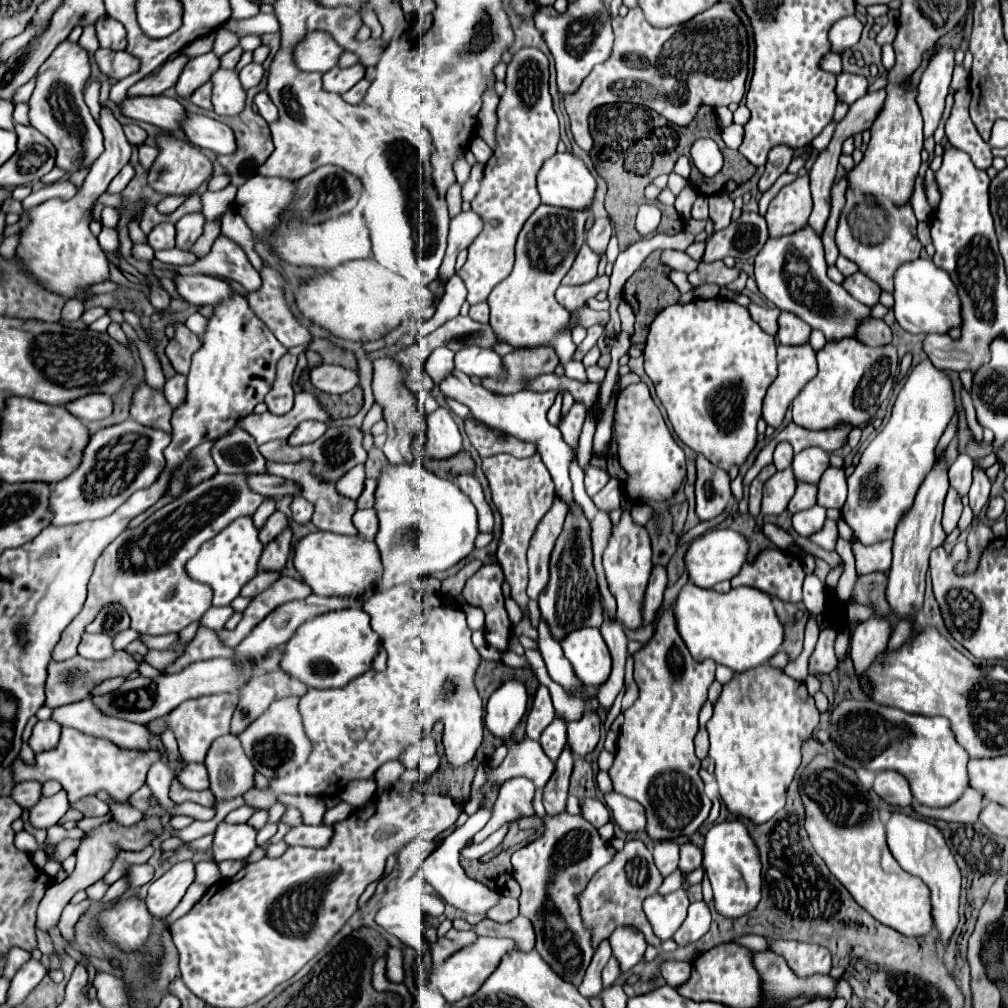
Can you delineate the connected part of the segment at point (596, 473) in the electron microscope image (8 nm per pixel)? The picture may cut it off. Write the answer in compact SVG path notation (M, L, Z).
M588 467L585 471L585 487L588 496L598 494L610 480L610 474L606 470L597 467Z

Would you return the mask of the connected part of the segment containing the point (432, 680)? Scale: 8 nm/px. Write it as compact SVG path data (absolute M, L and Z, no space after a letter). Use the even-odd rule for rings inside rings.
M394 586L392 590L382 590L378 592L376 596L368 598L368 602L364 602L364 612L370 614L372 618L372 630L376 632L382 642L382 647L387 653L387 668L386 672L376 672L376 670L368 670L366 674L354 678L352 682L348 682L344 688L330 688L330 690L318 690L318 688L310 688L302 698L300 698L300 714L304 718L304 730L306 730L306 736L310 738L312 742L312 754L308 758L308 762L300 768L296 768L290 776L284 776L284 778L272 778L268 780L268 786L266 788L258 788L258 786L252 786L252 790L248 790L248 794L242 794L244 802L250 804L250 806L256 806L256 808L270 808L274 802L276 802L276 796L278 794L312 794L312 796L336 796L340 794L348 782L352 780L362 780L362 778L374 778L376 770L388 762L388 760L398 760L400 754L410 748L412 744L416 744L422 736L422 730L432 730L432 726L436 722L442 722L444 725L442 742L446 758L453 767L462 766L466 764L468 760L472 760L474 752L478 750L480 742L482 742L482 732L484 732L484 726L482 726L482 698L476 690L476 684L474 684L474 674L482 662L482 656L480 652L476 650L476 646L472 644L470 640L470 628L466 624L466 616L460 608L458 602L450 600L450 598L444 598L444 596L438 596L438 594L422 594L418 590L414 590L412 586Z

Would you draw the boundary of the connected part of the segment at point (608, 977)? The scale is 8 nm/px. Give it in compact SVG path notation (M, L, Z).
M612 956L610 958L610 962L606 964L606 968L604 968L604 972L602 972L602 982L604 982L604 988L608 988L608 986L612 986L618 978L620 978L620 964L616 962L616 958Z

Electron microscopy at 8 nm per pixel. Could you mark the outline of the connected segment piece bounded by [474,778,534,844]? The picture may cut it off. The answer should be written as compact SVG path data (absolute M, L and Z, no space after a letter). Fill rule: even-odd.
M512 778L502 784L500 796L494 804L492 818L490 822L474 836L474 844L482 842L492 834L492 830L498 830L502 824L516 820L520 816L534 816L532 808L532 796L534 796L534 786L528 782L528 778Z

